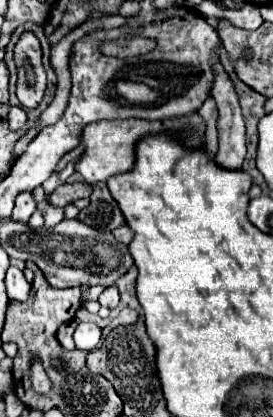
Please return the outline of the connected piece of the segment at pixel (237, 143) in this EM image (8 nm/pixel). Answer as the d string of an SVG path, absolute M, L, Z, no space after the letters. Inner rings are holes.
M213 57L213 73L215 81L211 95L219 109L219 151L215 161L227 169L241 169L245 159L245 123L241 117L239 97L219 57Z

